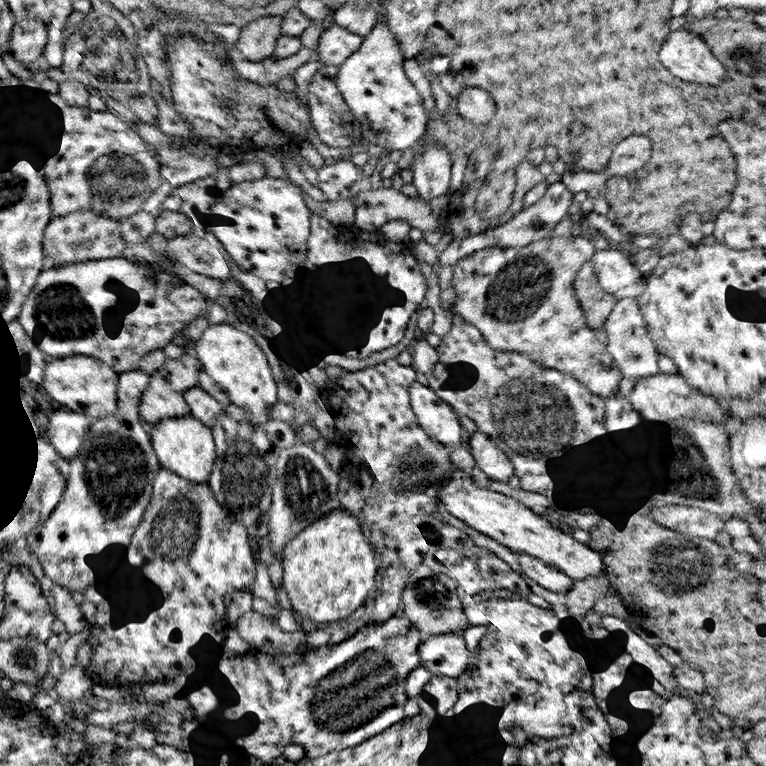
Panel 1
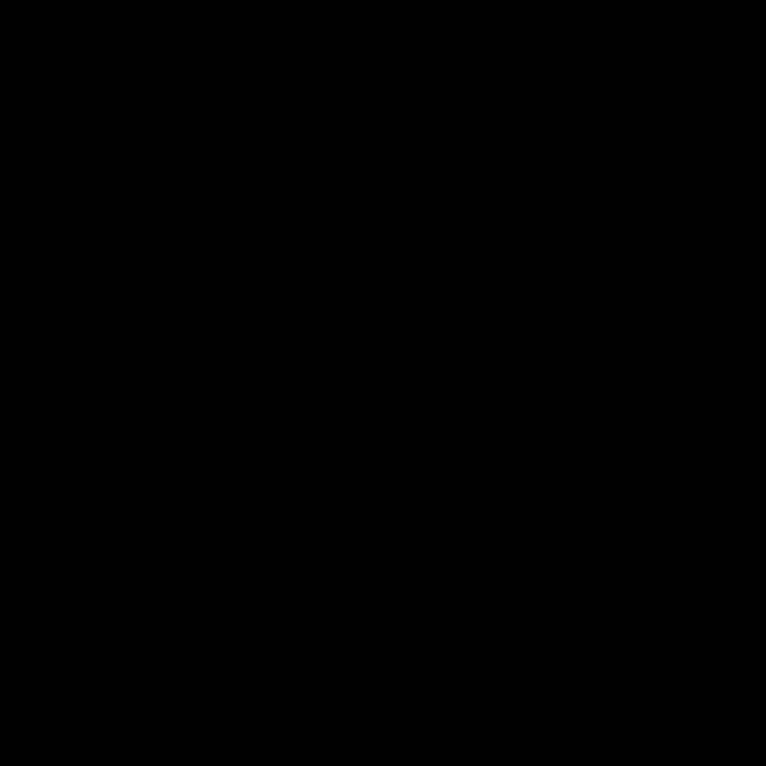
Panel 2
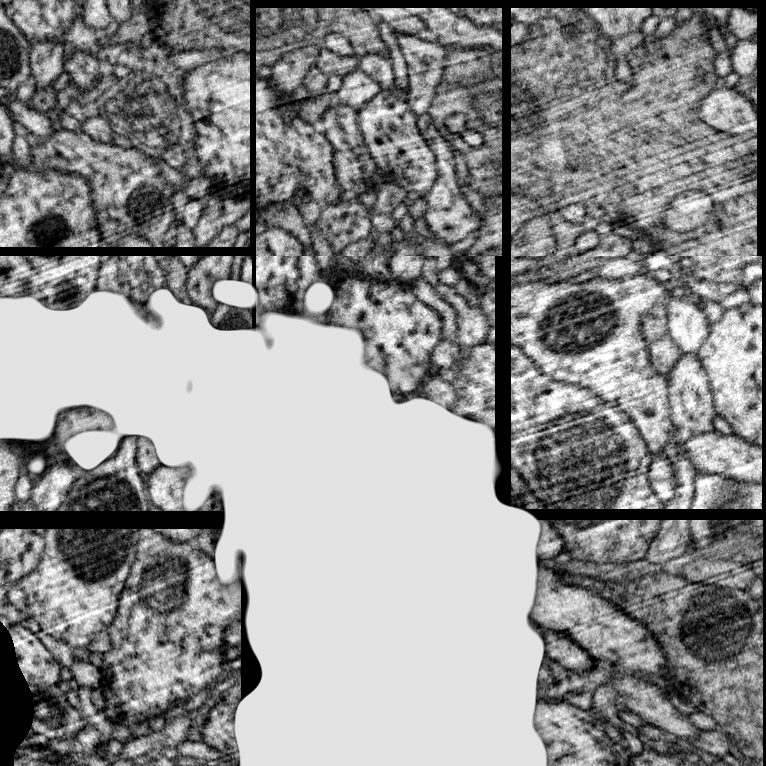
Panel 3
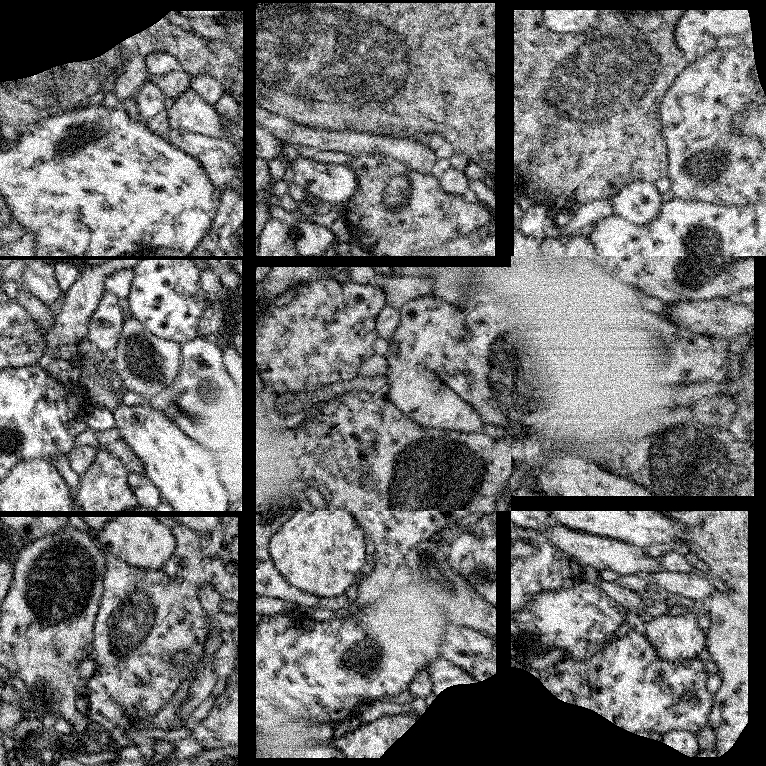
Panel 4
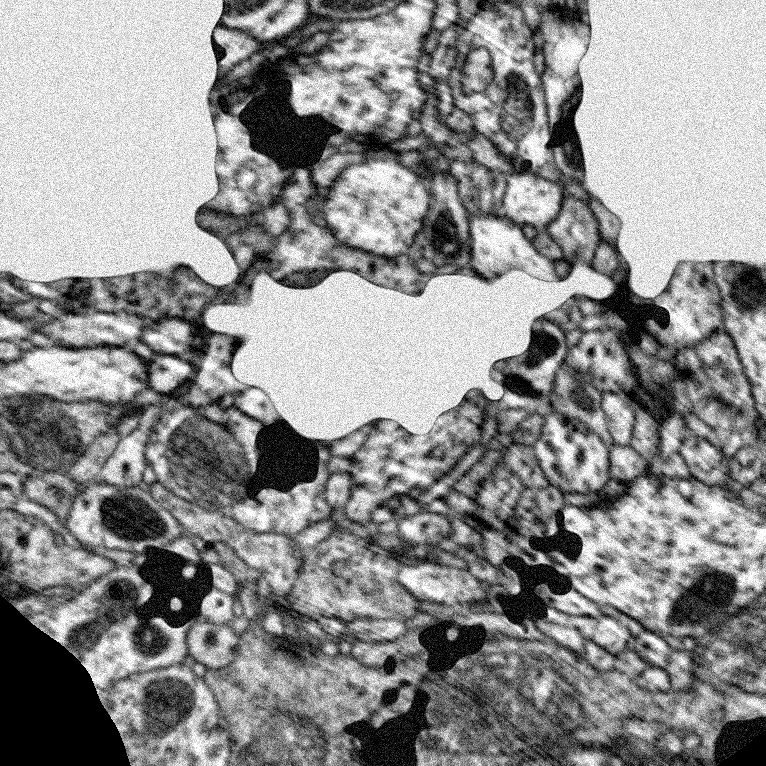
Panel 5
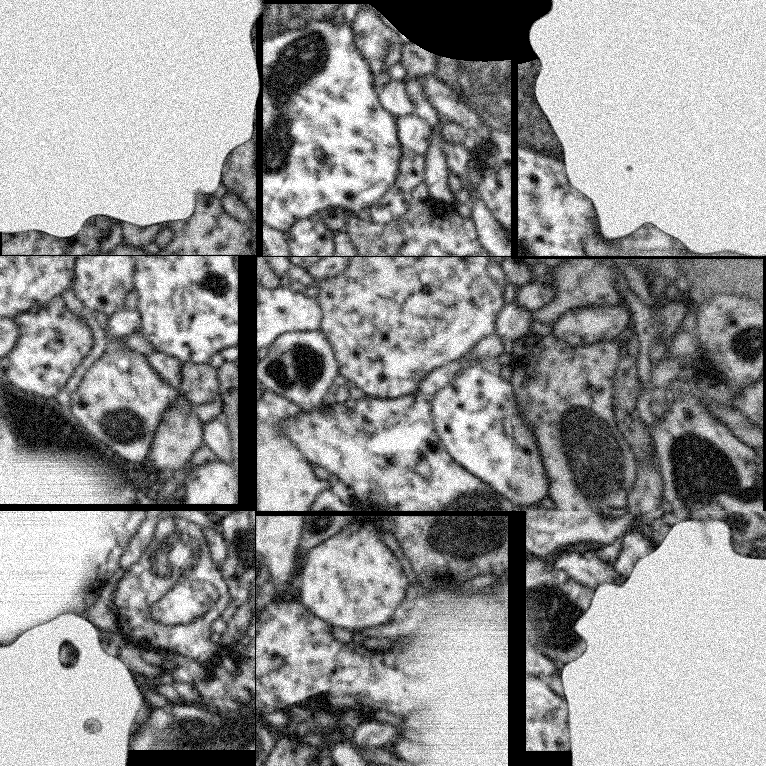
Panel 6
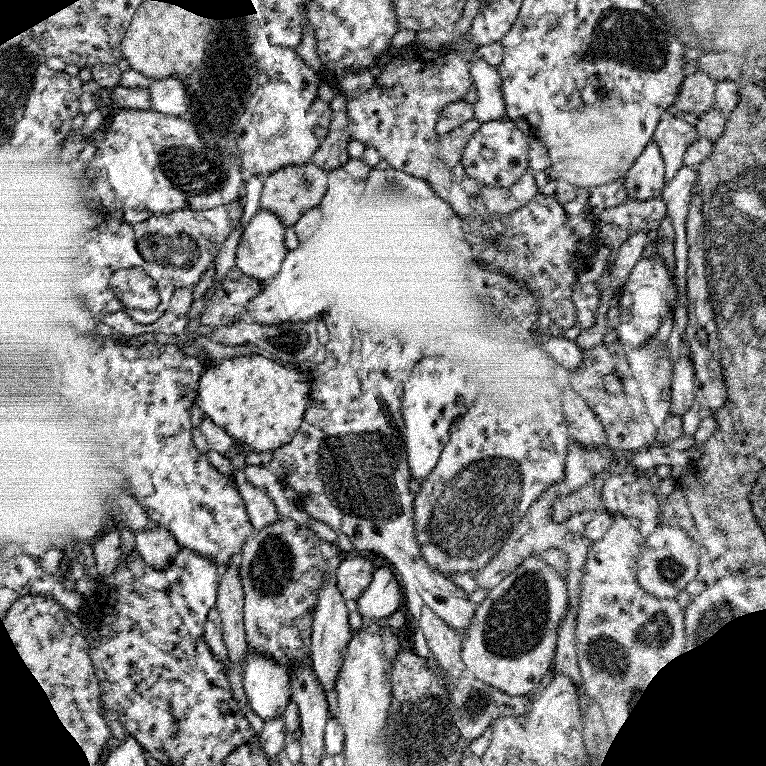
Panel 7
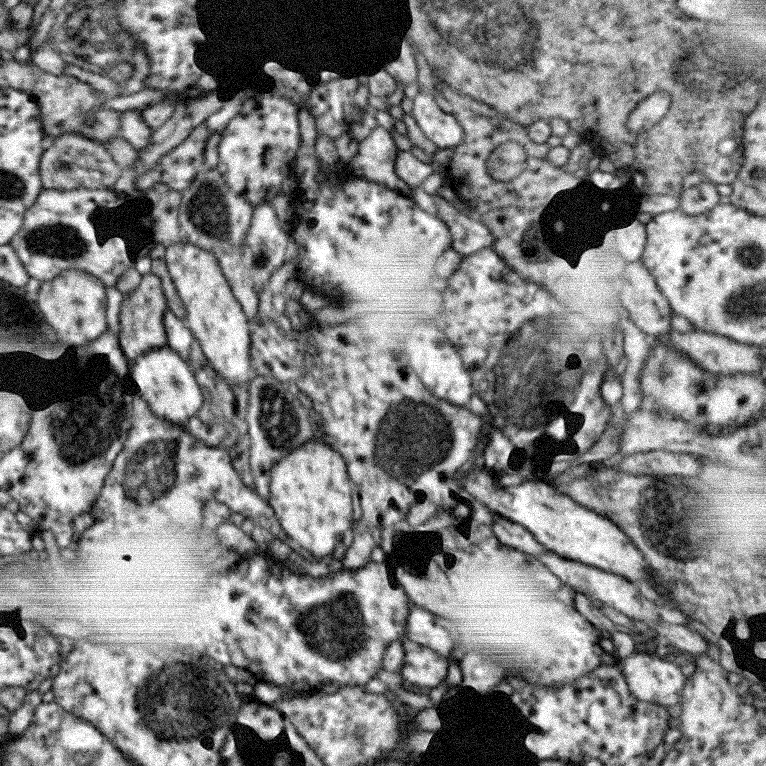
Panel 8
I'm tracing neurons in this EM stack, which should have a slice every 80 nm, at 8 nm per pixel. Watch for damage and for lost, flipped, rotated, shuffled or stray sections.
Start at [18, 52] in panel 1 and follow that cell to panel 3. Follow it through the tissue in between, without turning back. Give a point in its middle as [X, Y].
[45, 59]

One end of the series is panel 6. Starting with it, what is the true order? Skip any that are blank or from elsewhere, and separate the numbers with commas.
6, 7, 5, 4, 8, 3, 1

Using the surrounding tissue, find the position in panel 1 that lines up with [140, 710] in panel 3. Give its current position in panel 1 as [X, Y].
[126, 670]

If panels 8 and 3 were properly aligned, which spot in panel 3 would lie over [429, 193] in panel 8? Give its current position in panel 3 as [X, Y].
[430, 282]

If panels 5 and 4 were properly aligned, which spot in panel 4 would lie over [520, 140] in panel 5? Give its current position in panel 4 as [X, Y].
[137, 600]

